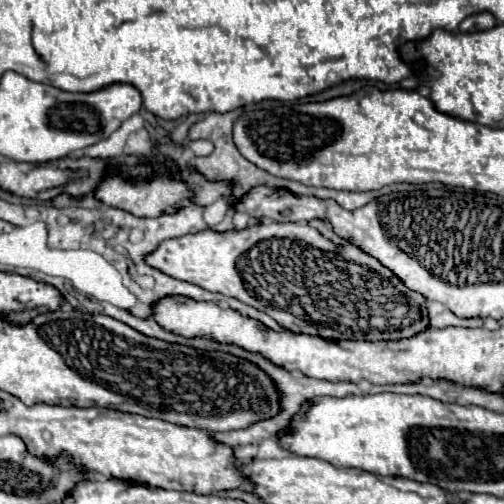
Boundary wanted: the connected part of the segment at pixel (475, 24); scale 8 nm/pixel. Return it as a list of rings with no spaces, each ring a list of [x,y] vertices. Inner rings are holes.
[[[480,12],[480,14],[472,14],[468,16],[462,24],[460,24],[460,32],[476,32],[476,30],[484,30],[484,28],[492,28],[496,24],[496,18],[490,12]]]

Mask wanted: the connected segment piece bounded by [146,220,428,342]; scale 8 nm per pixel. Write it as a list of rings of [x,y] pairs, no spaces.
[[[266,220],[252,228],[224,234],[202,230],[198,234],[186,234],[180,238],[164,240],[152,254],[148,254],[146,262],[172,278],[196,284],[210,292],[220,292],[224,296],[238,298],[240,302],[272,316],[276,322],[280,322],[284,330],[296,334],[322,336],[324,340],[376,342],[410,338],[428,328],[426,298],[420,292],[414,292],[408,286],[404,286],[404,282],[400,282],[400,278],[396,278],[392,270],[382,266],[380,260],[372,258],[370,254],[364,254],[364,250],[360,250],[358,246],[336,246],[334,242],[324,238],[316,228],[310,228],[306,222],[280,224]]]

